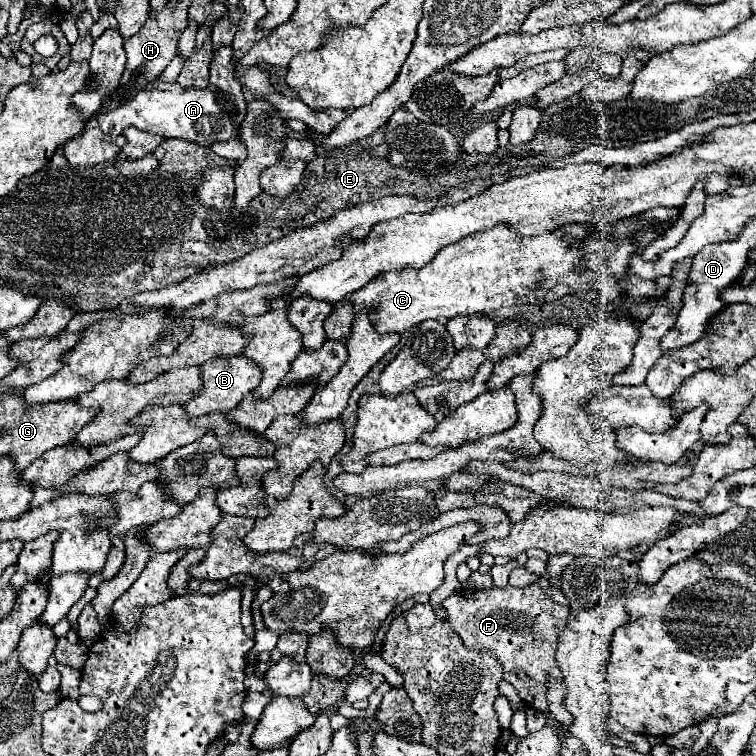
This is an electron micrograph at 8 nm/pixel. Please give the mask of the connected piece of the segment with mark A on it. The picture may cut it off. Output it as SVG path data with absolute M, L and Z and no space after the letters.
M155 80L137 94L125 96L117 108L107 108L105 112L97 112L97 124L107 136L113 138L117 138L125 128L133 126L165 138L185 138L201 146L211 146L213 142L235 138L235 128L231 124L231 118L221 110L215 94L217 92L211 86L195 90Z

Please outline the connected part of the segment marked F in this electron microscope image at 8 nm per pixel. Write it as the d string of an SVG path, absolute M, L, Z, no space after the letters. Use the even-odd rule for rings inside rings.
M537 584L515 588L489 588L489 590L459 590L443 600L443 608L449 612L449 624L453 632L461 636L469 650L487 650L497 656L503 666L503 680L513 684L521 700L541 712L547 712L549 704L545 700L547 680L561 678L557 668L557 640L567 628L569 606L553 602L543 588ZM509 612L509 614L507 614ZM531 646L531 648L519 648ZM515 670L523 670L529 680L521 680Z

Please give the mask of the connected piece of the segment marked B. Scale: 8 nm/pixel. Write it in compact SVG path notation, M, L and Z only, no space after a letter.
M239 354L235 358L213 358L213 360L207 360L205 364L201 364L201 380L203 380L203 386L201 386L199 394L195 394L191 400L187 400L183 404L183 410L187 412L189 418L207 416L213 412L229 414L259 384L261 372L259 372L259 368L255 368L255 364L251 364L245 356Z

